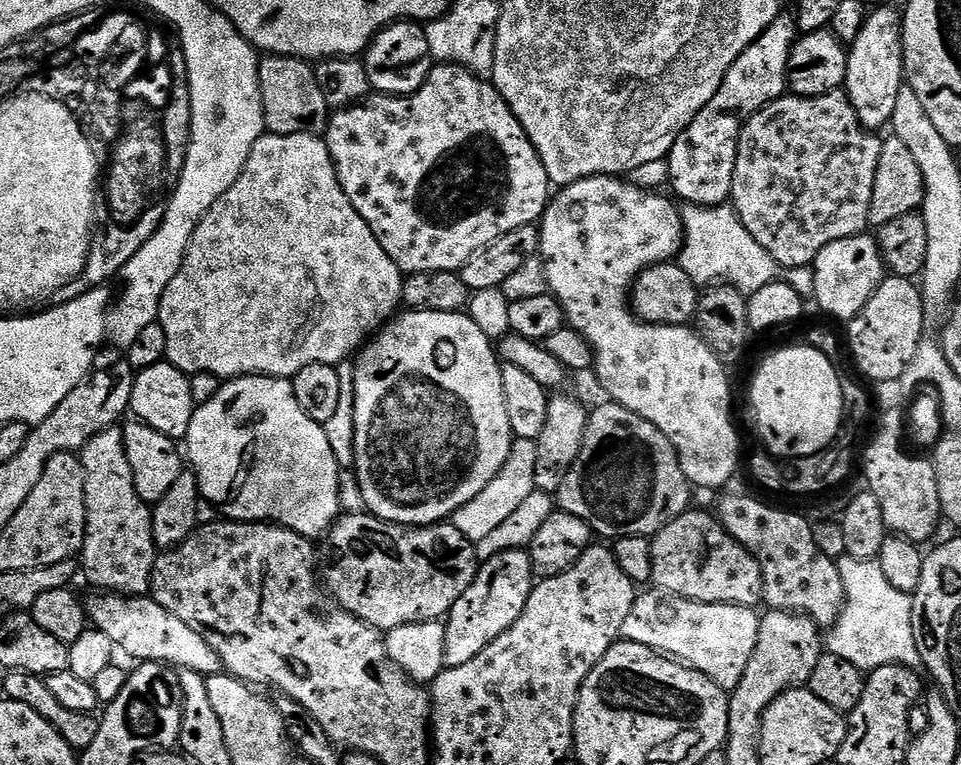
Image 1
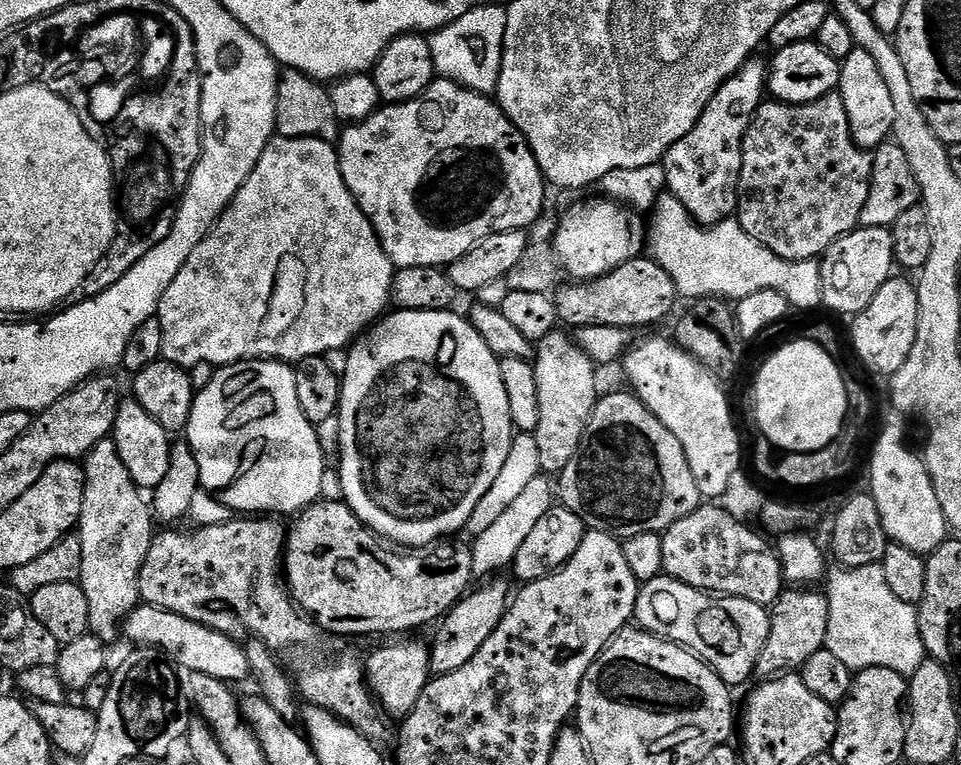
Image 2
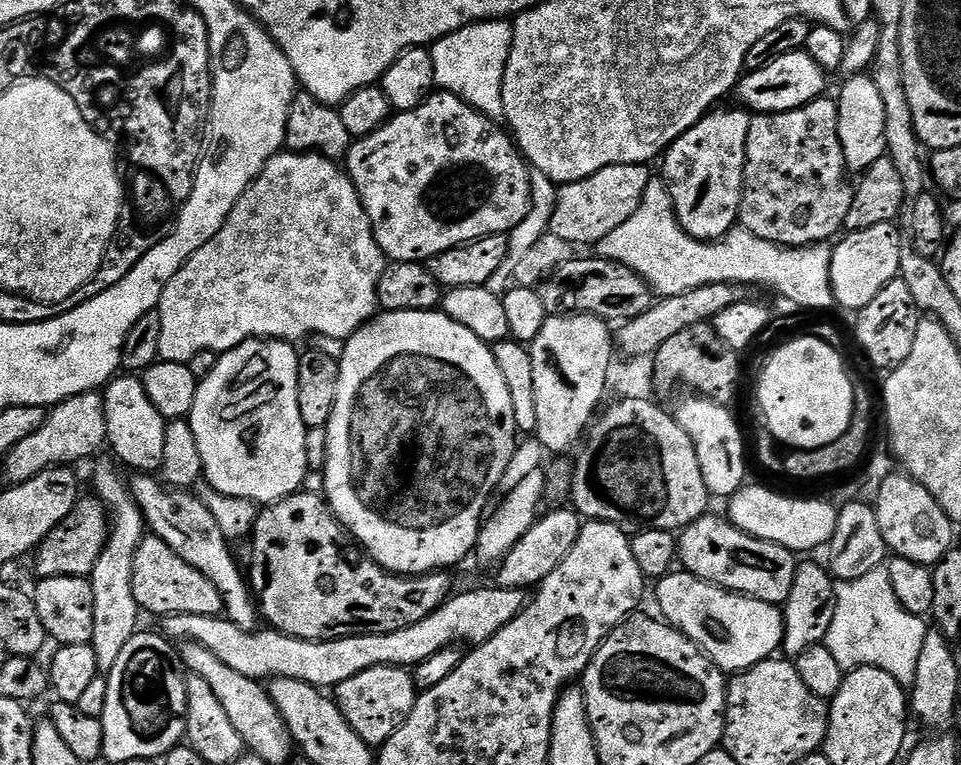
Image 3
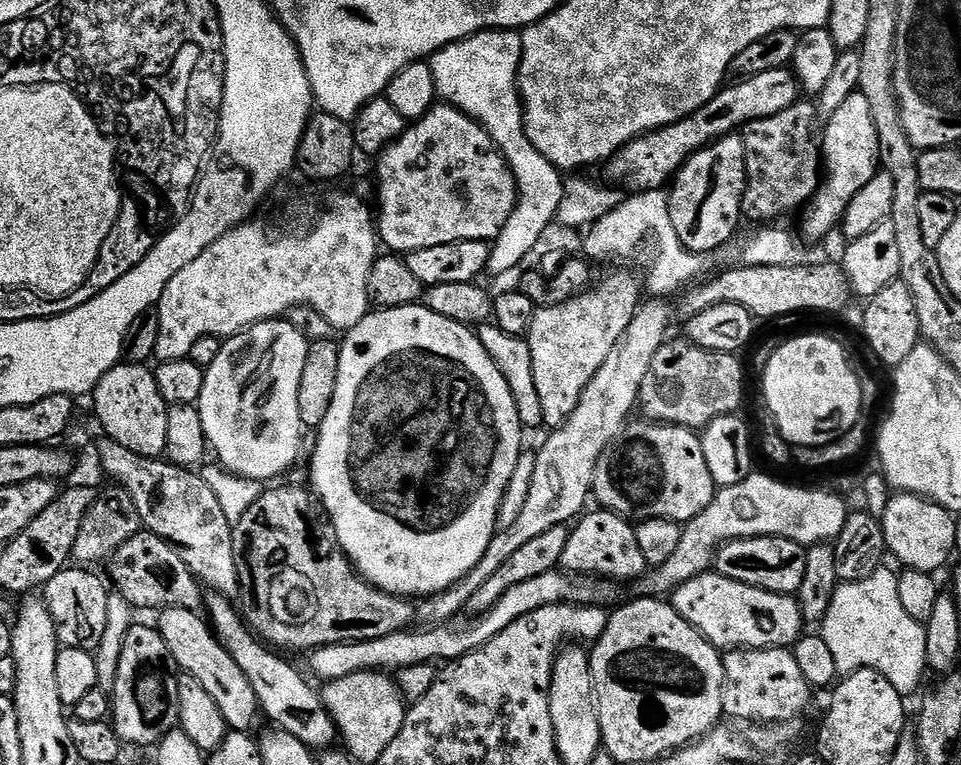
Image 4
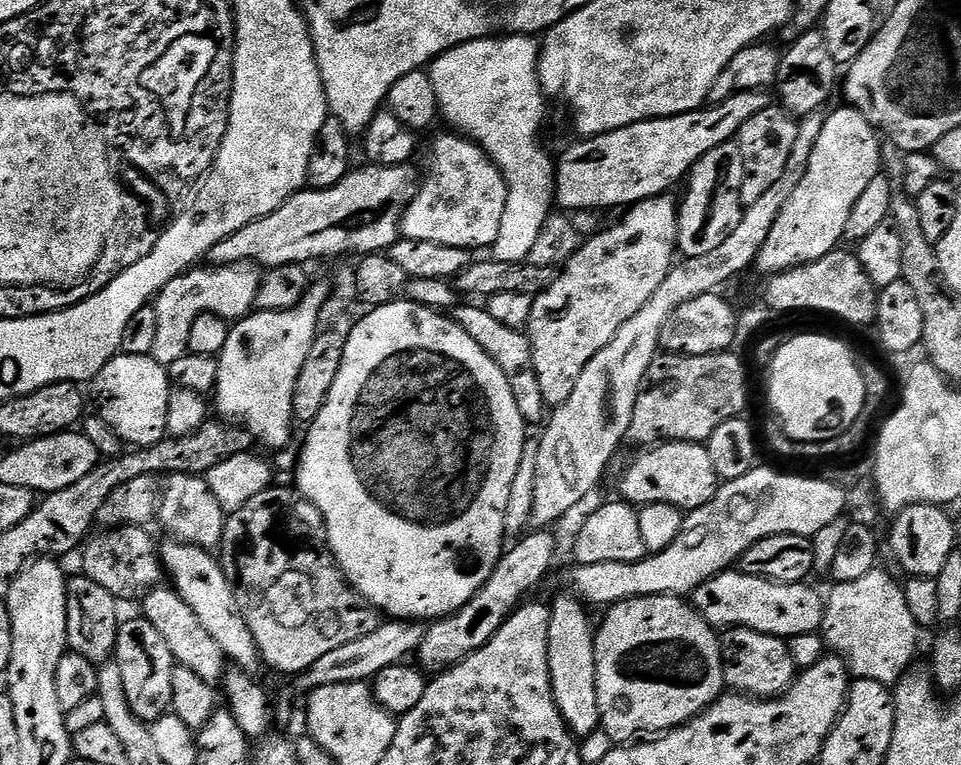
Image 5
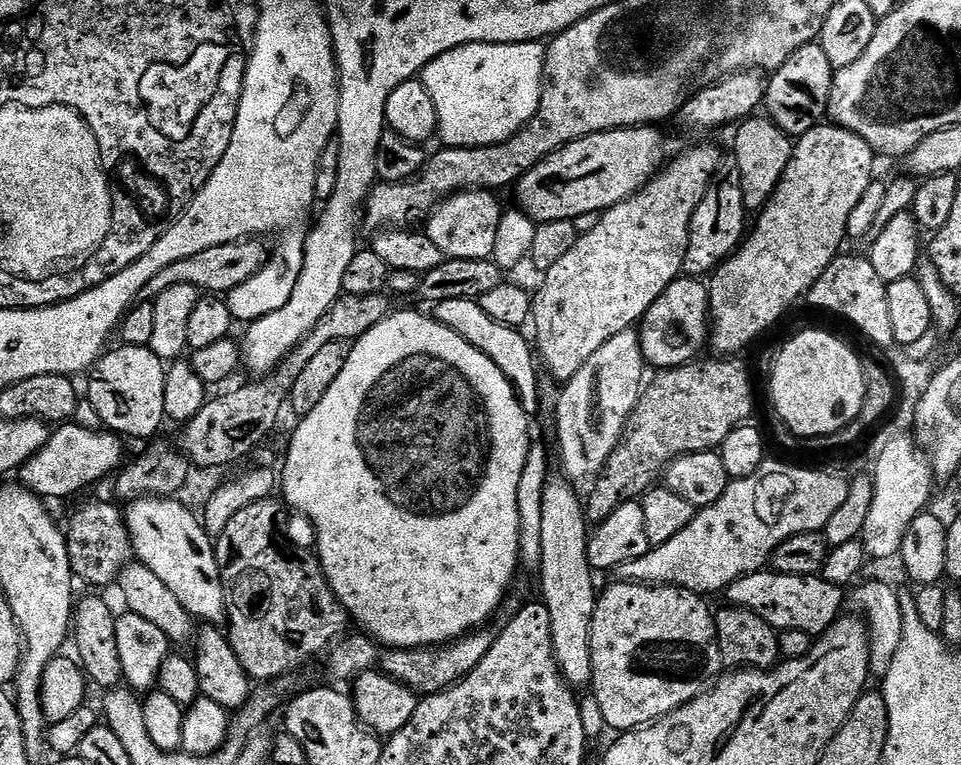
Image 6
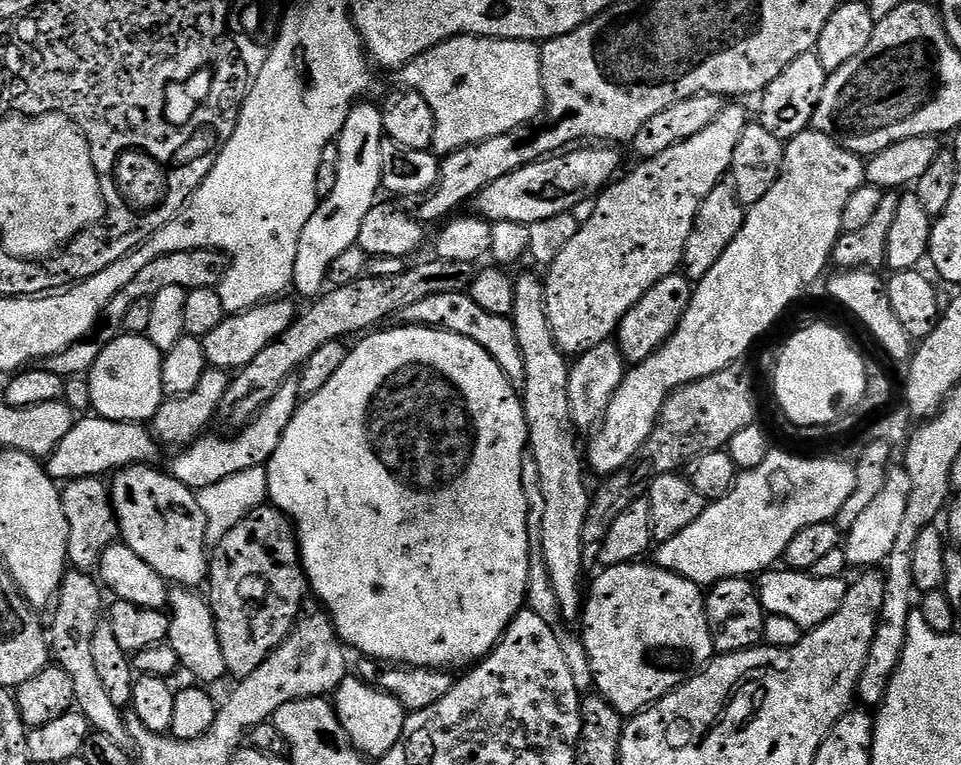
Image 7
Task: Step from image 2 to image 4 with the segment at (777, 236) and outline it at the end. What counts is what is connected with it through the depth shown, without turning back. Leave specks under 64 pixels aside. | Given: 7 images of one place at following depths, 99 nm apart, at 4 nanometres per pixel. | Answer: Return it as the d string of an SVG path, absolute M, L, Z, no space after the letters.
M797 102L786 110L778 110L778 114L770 114L770 118L758 118L744 125L742 135L748 177L741 217L745 221L776 222L779 216L787 212L799 213L806 201L815 196L822 179L822 148L818 143L815 103Z

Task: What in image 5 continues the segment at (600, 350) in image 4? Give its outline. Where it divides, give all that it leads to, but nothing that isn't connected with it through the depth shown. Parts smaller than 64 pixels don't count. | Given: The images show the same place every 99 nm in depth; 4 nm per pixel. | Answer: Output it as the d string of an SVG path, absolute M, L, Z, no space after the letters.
M665 194L631 205L623 213L621 224L589 240L587 237L568 263L559 269L556 281L534 297L526 335L532 347L534 370L538 374L538 386L545 405L562 405L570 394L574 394L574 386L578 386L578 378L582 378L582 370L586 370L590 358L594 358L594 354L598 354L598 350L602 350L614 334L618 334L618 330L622 330L622 326L630 322L646 302L650 302L650 298L654 298L654 290L666 282L678 256L676 239L680 209L677 197L674 197Z

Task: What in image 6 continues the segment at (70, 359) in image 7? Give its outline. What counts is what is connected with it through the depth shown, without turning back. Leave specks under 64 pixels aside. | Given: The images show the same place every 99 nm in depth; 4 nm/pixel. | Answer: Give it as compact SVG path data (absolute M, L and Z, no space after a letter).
M260 238L235 240L234 242L226 242L222 246L210 246L210 250L202 250L199 254L190 254L190 258L182 258L182 262L174 262L174 266L166 266L166 270L158 270L158 274L154 278L150 278L150 282L146 282L146 286L142 286L139 299L141 301L155 301L157 296L170 290L170 286L194 286L202 294L227 294L237 291L247 280L254 278L254 274L262 271L265 264L268 263L270 248L267 248L264 243L265 241Z

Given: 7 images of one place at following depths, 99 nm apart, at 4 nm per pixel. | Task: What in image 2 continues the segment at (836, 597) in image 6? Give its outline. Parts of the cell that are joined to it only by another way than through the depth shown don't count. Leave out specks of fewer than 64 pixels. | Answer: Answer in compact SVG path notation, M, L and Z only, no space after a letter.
M663 574L641 583L634 620L647 632L663 636L665 640L672 640L695 652L729 686L753 679L758 654L762 654L762 646L766 646L766 638L770 638L772 625L765 605L737 596L709 594Z

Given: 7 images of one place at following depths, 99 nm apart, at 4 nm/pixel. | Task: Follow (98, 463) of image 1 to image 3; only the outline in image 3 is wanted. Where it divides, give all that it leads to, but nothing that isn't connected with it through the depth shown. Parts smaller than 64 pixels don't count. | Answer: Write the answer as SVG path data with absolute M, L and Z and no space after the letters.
M111 459L108 460L102 461L92 472L92 484L96 487L94 495L108 505L110 531L90 577L94 590L94 634L91 645L94 658L98 658L100 672L104 674L110 671L114 662L118 662L118 654L122 654L126 642L130 642L130 638L134 638L141 627L142 609L134 598L134 556L138 554L138 546L146 535L144 515L132 499L126 476L124 480L125 473Z

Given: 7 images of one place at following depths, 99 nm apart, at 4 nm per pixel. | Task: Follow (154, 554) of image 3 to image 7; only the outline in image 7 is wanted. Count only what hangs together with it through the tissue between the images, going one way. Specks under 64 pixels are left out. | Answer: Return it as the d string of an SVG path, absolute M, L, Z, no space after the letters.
M91 476L69 480L60 493L62 506L66 510L66 522L70 526L68 539L68 563L77 572L95 573L100 567L100 559L111 544L120 536L120 523L112 508L112 493L103 479Z

